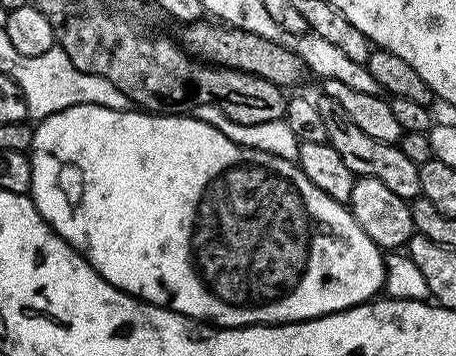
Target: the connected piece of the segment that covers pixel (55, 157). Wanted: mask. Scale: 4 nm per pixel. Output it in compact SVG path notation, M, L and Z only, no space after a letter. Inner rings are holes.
M77 104L76 106L65 108L61 112L57 112L53 116L42 119L42 121L35 126L35 135L33 136L30 156L31 163L33 164L33 184L31 185L29 197L41 212L43 219L45 219L45 221L47 221L78 254L82 254L83 257L87 259L87 263L91 265L106 282L113 284L119 290L124 290L126 294L133 295L134 298L139 298L142 302L152 302L154 306L164 306L167 310L183 314L186 318L194 318L196 322L210 324L216 328L230 328L232 326L262 326L264 324L282 324L284 322L306 322L309 318L320 318L326 314L335 314L338 310L348 310L350 306L360 306L362 302L372 301L372 299L384 289L385 279L387 277L387 263L385 261L384 251L380 250L379 245L373 240L369 240L369 236L365 236L365 232L357 224L357 220L352 216L350 209L348 209L344 203L333 200L329 196L325 196L325 192L321 192L321 188L317 188L317 184L313 184L313 180L309 180L309 176L305 176L305 172L301 172L299 165L292 161L292 159L273 156L264 150L237 144L233 140L229 140L229 136L225 136L225 132L213 128L213 124L205 124L193 116L184 116L182 113L153 114L144 112L139 108L114 110L113 108L101 108L97 104Z

